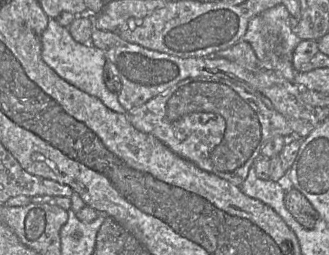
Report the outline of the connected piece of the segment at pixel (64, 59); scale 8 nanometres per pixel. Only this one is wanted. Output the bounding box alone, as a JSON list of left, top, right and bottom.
[42,18,127,114]

